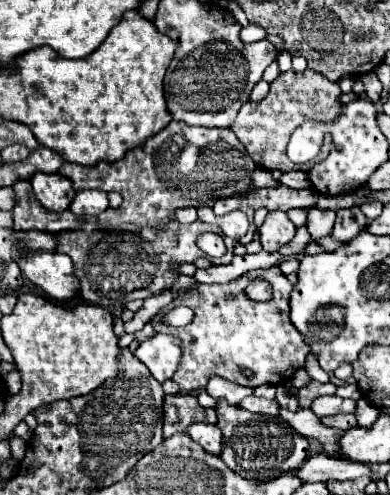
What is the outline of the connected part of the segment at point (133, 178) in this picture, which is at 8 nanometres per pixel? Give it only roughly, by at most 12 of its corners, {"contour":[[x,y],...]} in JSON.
{"contour":[[172,120],[114,164],[64,162],[74,190],[114,190],[120,224],[250,190],[232,130]]}

